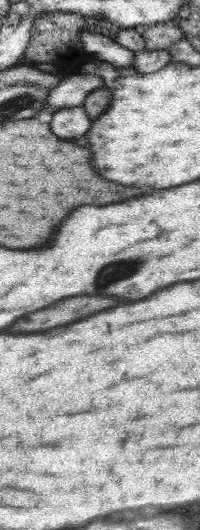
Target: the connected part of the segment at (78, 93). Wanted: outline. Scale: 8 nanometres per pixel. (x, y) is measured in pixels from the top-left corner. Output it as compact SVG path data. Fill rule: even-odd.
M95 73L65 76L50 90L44 113L53 115L58 109L82 106L86 95L100 87L104 87L103 78Z

